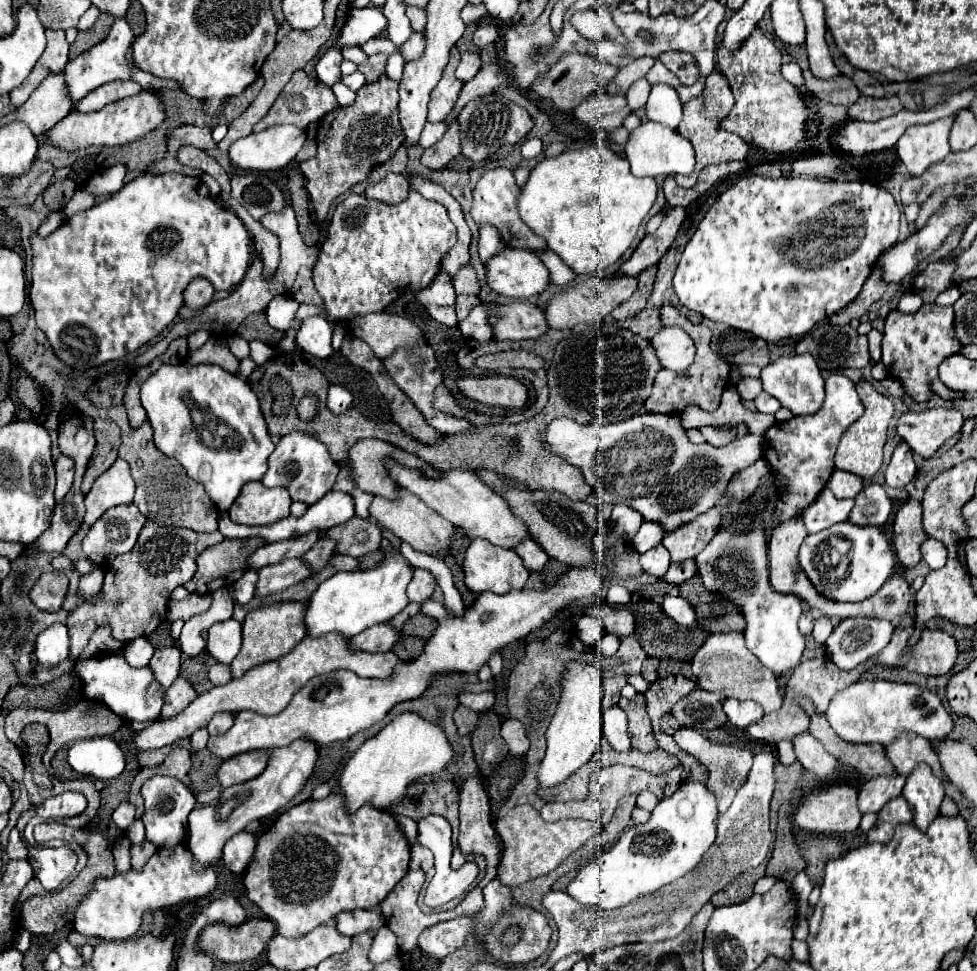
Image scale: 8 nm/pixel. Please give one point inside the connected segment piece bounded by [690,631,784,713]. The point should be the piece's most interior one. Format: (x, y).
(723, 663)

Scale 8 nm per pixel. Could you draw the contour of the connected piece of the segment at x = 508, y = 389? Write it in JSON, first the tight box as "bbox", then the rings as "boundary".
{"bbox":[458,375,528,409],"boundary":[[[462,375],[458,379],[458,387],[468,399],[486,405],[500,405],[508,409],[520,409],[528,405],[526,387],[512,377],[492,375],[492,379],[476,379],[472,375]]]}

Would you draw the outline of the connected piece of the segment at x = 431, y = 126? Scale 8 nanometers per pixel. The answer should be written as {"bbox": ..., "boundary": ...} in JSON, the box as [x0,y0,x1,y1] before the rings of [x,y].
{"bbox":[420,123,448,149],"boundary":[[[426,123],[422,137],[420,137],[420,145],[424,149],[431,147],[434,143],[442,139],[442,135],[446,133],[448,125],[446,123]]]}

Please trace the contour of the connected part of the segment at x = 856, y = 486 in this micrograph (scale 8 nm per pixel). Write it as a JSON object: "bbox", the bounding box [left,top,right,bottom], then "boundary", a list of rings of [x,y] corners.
{"bbox":[828,469,864,499],"boundary":[[[834,469],[830,481],[828,481],[828,489],[838,497],[838,499],[846,499],[846,497],[856,497],[864,485],[862,485],[862,479],[858,475],[852,475],[852,473],[846,473],[846,471],[840,471],[840,469]]]}

